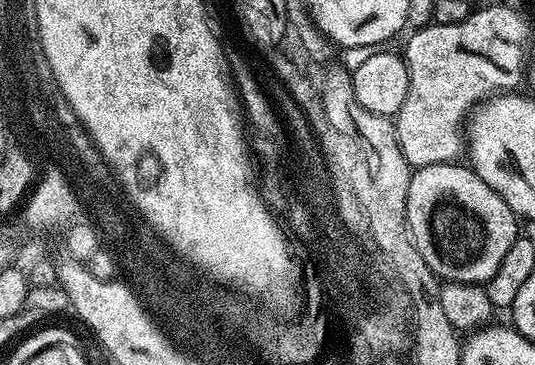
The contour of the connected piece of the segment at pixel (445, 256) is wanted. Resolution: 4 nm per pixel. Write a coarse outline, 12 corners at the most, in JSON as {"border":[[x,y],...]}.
{"border":[[471,166],[412,171],[408,225],[441,280],[484,285],[518,217]]}

